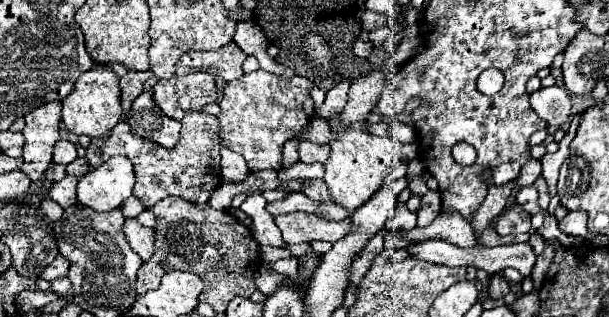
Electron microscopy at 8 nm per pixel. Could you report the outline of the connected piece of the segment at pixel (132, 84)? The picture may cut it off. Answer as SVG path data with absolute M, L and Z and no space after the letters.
M130 71L130 73L126 73L124 77L120 77L120 87L122 87L122 109L124 109L124 117L122 117L122 119L126 119L132 101L144 91L144 83L146 83L150 77L152 77L152 71L142 71L142 73Z

